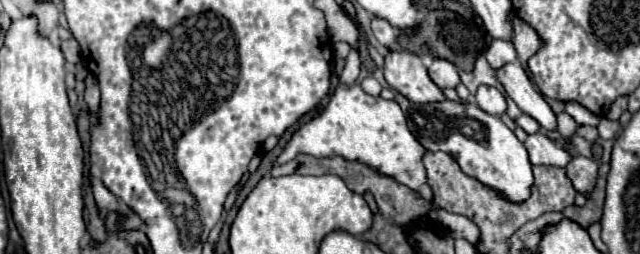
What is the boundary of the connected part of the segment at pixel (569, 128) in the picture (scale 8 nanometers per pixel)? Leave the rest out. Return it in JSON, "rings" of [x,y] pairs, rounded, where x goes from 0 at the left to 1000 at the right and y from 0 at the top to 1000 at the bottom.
{"rings":[[[872,445],[872,524],[878,539],[894,539],[903,516],[903,484],[888,445]]]}

